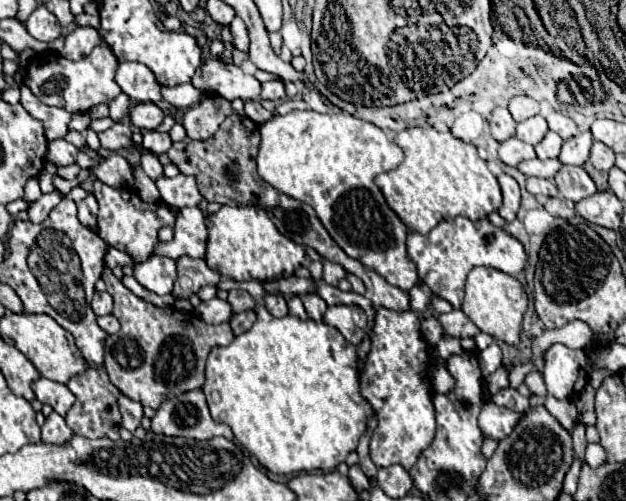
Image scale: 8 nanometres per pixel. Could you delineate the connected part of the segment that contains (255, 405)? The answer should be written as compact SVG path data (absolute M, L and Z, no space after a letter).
M221 279L217 285L217 290L231 289L246 289L255 302L257 302L257 320L255 324L251 326L251 330L235 336L235 340L229 344L229 346L215 346L211 352L209 352L209 358L207 358L205 366L205 388L202 391L207 398L207 404L209 404L209 410L211 410L211 416L215 422L223 422L227 424L235 438L259 460L261 466L265 466L269 472L273 474L297 474L297 472L311 472L311 470L333 470L337 468L341 462L345 462L347 454L353 452L357 448L357 442L359 438L367 432L367 422L369 418L373 416L373 408L371 404L361 396L361 386L359 386L359 370L357 370L357 352L355 352L355 346L351 342L347 342L339 330L327 326L325 322L315 322L315 320L301 320L297 316L283 316L283 318L273 318L267 310L265 310L264 296L266 294L262 283L257 281L245 281L237 282L231 279Z

